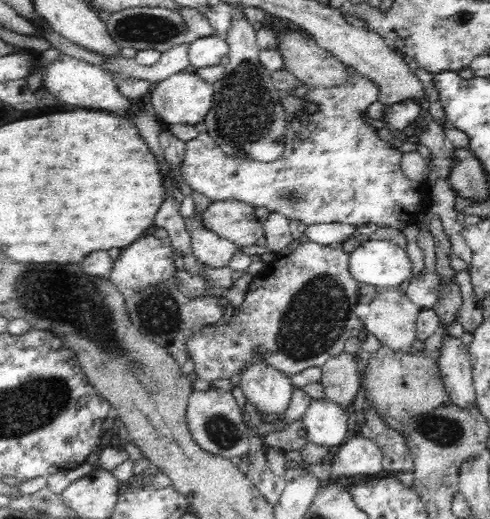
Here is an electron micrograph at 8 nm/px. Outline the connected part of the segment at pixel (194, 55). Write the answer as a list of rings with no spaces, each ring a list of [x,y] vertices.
[[[206,36],[192,41],[188,46],[188,58],[194,69],[214,66],[227,56],[227,40],[216,36]]]

